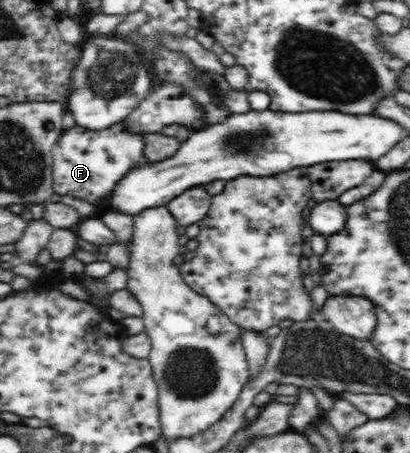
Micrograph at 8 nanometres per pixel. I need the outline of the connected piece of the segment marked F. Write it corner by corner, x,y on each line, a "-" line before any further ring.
123,122
98,131
74,125
52,146
52,158
54,192
87,200
96,207
102,205
127,172
148,162
143,155
143,135
127,131

